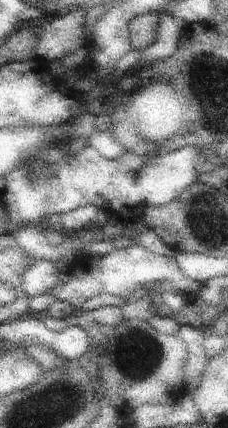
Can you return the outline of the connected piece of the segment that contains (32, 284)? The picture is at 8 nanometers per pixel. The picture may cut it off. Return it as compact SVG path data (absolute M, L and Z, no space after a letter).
M35 259L34 264L24 273L23 289L30 297L53 293L54 288L62 284L63 277L52 262Z

